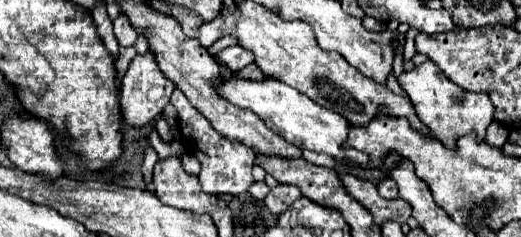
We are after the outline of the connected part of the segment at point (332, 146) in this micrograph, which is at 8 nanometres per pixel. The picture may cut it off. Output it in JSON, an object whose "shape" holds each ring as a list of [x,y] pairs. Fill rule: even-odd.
{"shape":[[[230,78],[228,82],[222,80],[222,84],[216,90],[220,96],[230,100],[232,104],[240,108],[250,108],[254,114],[258,114],[266,122],[270,130],[274,130],[276,134],[280,134],[282,138],[286,138],[290,144],[298,148],[330,154],[338,160],[352,160],[360,166],[366,166],[370,162],[370,156],[366,156],[366,152],[344,146],[344,142],[348,140],[350,122],[344,120],[344,116],[338,116],[338,112],[330,112],[328,108],[314,104],[308,96],[302,96],[302,92],[298,92],[296,88],[290,88],[274,78],[266,78],[262,82]]]}

